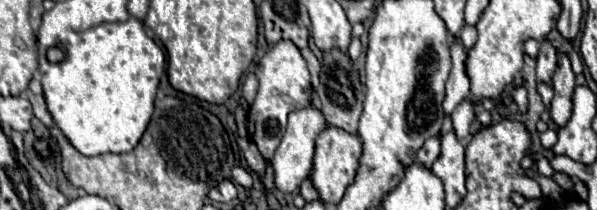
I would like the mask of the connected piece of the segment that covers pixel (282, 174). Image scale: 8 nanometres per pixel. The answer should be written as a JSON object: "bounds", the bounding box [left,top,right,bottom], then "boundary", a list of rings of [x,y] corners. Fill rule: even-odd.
{"bounds":[270,106,326,192],"boundary":[[[308,106],[308,108],[302,108],[302,110],[296,110],[288,116],[288,128],[286,128],[286,134],[280,142],[280,146],[276,148],[274,152],[274,158],[270,160],[270,166],[274,170],[274,184],[280,192],[296,192],[300,182],[308,176],[310,168],[312,168],[312,156],[314,156],[314,140],[316,136],[320,134],[320,130],[326,128],[326,122],[324,122],[324,116],[314,108],[314,106]]]}

